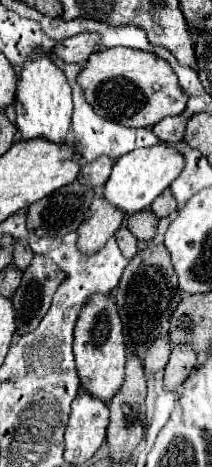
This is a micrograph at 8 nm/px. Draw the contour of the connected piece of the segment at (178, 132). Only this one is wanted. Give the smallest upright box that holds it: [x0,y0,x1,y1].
[152,116,186,144]

